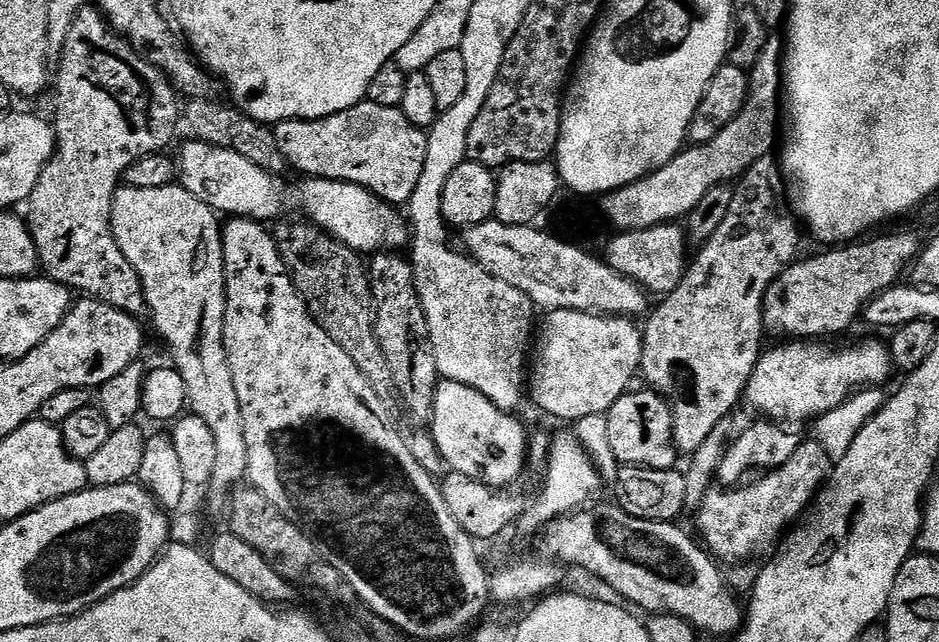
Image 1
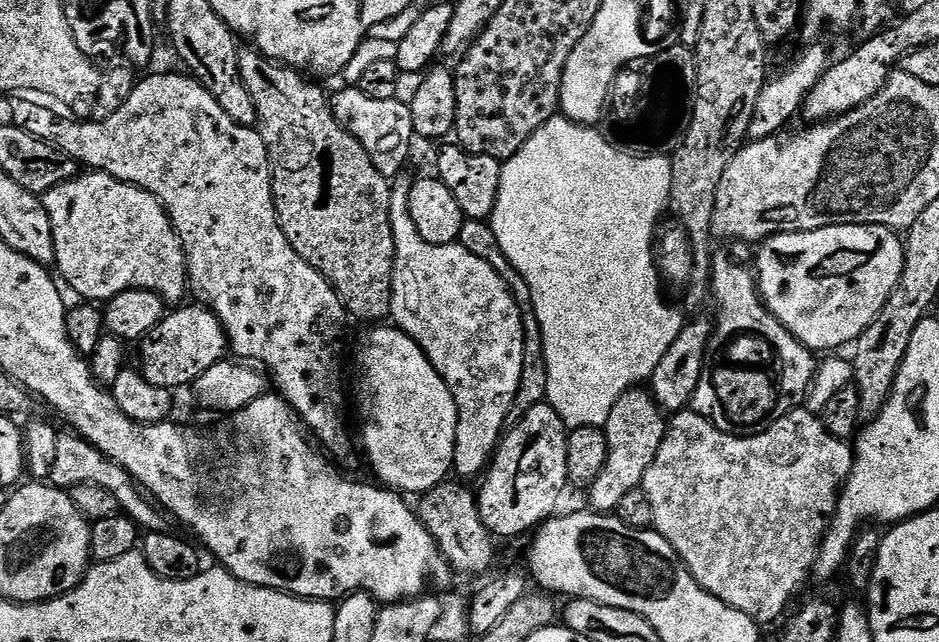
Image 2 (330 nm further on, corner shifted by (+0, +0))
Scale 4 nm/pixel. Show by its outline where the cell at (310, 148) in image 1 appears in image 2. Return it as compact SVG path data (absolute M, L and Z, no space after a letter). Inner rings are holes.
M359 86L341 87L341 92L331 97L332 113L337 122L364 147L383 176L395 178L408 164L412 140L416 136L412 109L403 99L383 100L362 94Z

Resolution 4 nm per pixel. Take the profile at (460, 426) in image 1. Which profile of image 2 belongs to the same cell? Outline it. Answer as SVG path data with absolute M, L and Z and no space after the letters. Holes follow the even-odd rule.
M395 326L373 328L373 332L365 334L360 348L364 452L375 479L383 487L404 494L423 494L445 483L453 471L458 430L456 399L426 354L405 332Z

